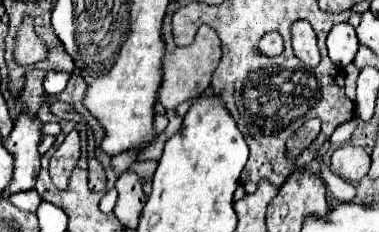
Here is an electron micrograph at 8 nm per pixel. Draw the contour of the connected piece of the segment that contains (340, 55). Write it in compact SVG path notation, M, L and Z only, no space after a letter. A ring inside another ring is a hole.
M348 23L334 25L328 33L326 45L328 45L328 55L330 55L332 63L338 67L350 65L356 57L358 47L360 47L354 27L350 27Z

